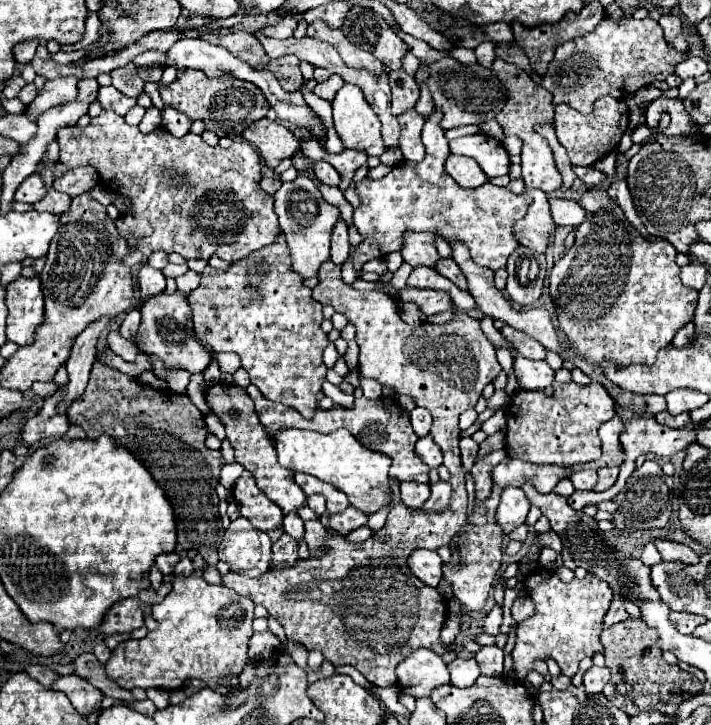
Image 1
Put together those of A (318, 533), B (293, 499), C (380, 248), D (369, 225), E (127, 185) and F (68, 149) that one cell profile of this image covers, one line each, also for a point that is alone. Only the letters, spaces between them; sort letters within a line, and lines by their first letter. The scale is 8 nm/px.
A
B
C D
E F

